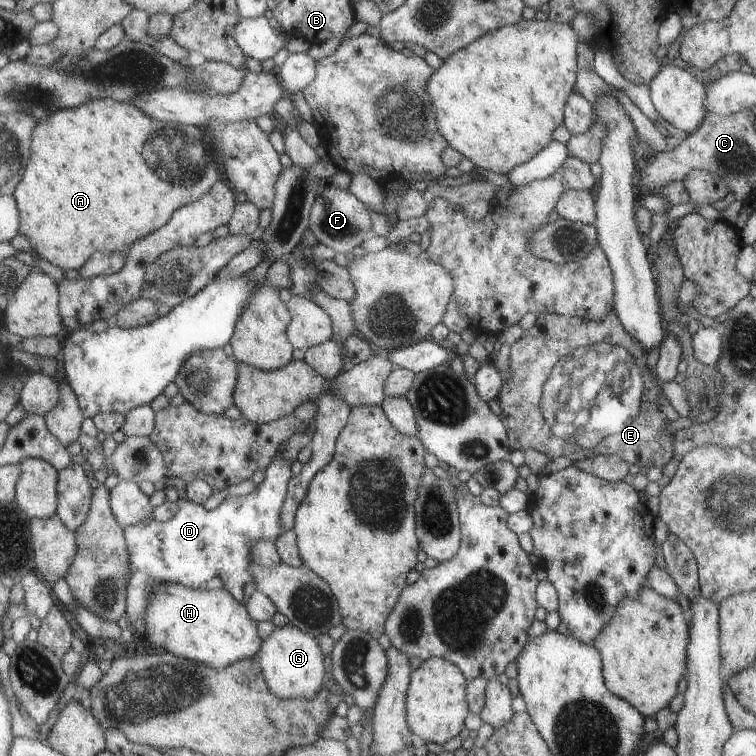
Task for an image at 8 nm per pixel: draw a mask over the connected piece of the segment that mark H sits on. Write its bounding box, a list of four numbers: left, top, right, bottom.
[144,583,263,670]

